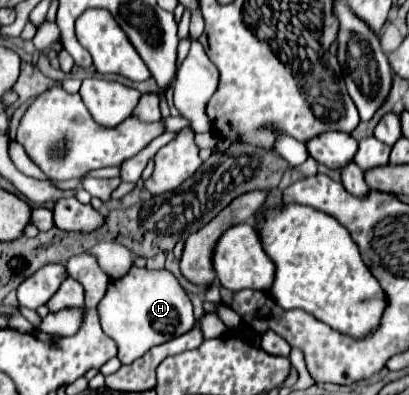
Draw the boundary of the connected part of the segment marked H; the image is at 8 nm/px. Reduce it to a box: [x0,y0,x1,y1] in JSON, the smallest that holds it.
[98,266,194,364]

